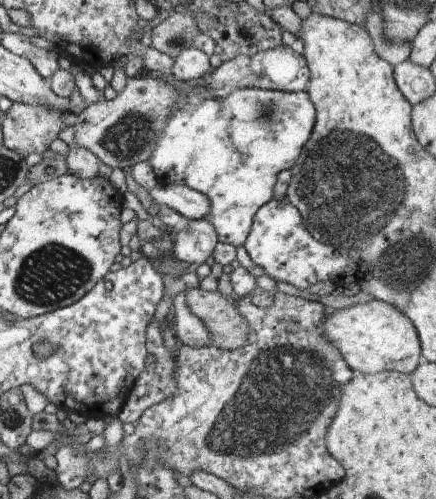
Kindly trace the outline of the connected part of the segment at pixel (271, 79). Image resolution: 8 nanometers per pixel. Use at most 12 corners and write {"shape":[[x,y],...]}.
{"shape":[[291,46],[211,69],[213,99],[243,88],[306,92],[307,60]]}

